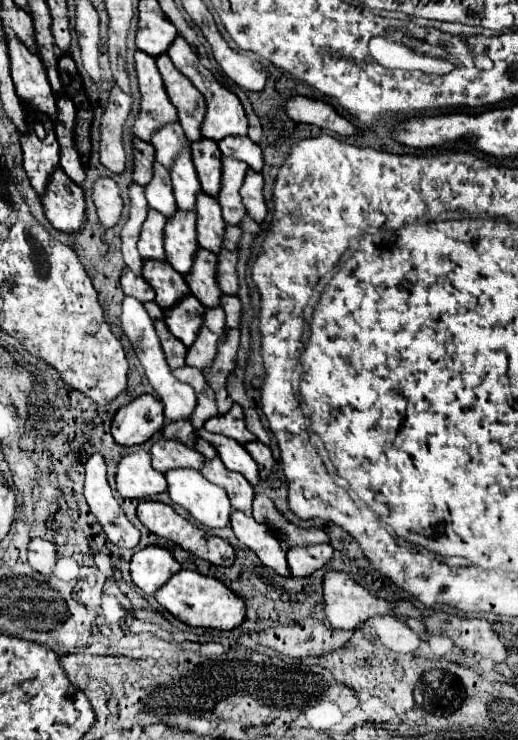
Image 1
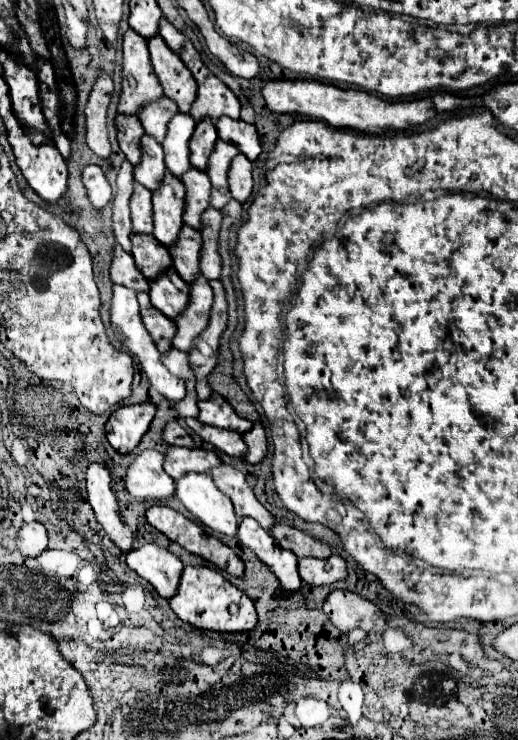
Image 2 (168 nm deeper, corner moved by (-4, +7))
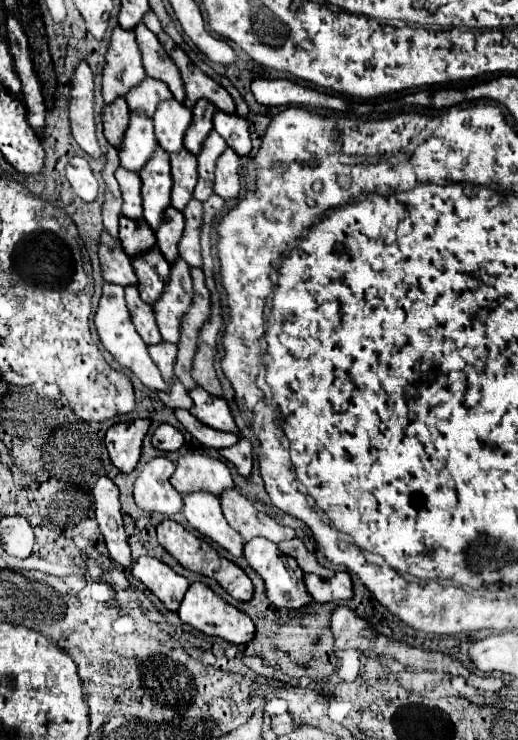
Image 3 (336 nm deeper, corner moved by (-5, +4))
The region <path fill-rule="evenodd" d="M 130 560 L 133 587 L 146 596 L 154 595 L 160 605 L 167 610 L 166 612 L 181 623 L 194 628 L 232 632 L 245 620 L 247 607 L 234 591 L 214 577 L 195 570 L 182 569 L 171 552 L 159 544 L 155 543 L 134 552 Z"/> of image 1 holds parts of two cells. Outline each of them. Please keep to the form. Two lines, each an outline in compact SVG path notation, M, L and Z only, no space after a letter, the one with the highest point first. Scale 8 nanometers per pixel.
M157 543L134 552L130 560L133 587L146 596L154 595L182 569L171 552Z
M181 569L155 592L154 597L174 619L190 627L206 630L232 632L243 623L247 612L243 599L235 595L234 591L218 579L195 570Z

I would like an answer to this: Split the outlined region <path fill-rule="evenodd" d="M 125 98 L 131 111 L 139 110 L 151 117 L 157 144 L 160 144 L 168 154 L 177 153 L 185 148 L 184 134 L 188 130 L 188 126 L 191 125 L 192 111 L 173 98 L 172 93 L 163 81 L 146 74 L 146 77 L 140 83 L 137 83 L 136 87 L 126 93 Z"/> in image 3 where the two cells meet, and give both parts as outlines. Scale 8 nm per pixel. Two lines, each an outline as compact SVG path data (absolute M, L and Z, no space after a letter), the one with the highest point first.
M146 74L146 77L137 83L136 87L126 93L125 98L131 111L139 110L152 118L159 103L172 99L173 95L163 81Z
M176 99L161 101L156 107L153 131L160 144L168 154L184 149L184 134L192 122L192 111Z

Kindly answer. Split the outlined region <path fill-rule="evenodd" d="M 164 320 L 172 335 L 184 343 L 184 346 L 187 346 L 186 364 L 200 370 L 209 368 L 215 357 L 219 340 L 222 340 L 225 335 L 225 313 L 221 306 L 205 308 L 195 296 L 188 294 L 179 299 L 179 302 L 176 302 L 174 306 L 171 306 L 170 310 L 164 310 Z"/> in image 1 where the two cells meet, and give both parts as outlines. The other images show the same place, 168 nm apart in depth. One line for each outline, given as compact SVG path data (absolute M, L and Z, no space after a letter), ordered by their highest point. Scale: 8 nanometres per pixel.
M192 294L184 295L179 302L164 310L164 320L172 335L187 348L198 338L202 327L205 306Z
M206 307L198 338L187 349L186 364L196 369L209 368L215 357L219 340L225 335L225 313L220 307Z

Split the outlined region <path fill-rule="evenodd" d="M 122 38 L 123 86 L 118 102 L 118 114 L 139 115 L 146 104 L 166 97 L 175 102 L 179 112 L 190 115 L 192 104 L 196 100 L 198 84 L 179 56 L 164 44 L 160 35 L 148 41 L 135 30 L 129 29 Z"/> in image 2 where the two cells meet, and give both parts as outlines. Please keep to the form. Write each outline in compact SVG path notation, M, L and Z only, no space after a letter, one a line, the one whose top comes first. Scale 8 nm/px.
M129 29L122 36L123 86L118 114L139 115L146 104L165 97L161 81L151 64L148 40Z
M160 35L147 42L153 69L161 81L166 98L173 100L179 112L190 115L196 100L198 84L193 74L175 52L164 44Z

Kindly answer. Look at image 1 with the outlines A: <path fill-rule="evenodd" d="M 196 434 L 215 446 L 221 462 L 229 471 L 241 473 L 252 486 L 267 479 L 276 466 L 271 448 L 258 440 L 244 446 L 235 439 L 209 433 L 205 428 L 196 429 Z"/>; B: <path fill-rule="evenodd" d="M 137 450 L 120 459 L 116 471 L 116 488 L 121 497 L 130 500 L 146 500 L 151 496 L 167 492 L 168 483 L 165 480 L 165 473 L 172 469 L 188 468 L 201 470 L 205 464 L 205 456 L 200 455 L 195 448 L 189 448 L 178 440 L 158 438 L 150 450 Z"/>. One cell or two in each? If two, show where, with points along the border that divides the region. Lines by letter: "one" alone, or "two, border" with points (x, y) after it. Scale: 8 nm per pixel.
A: two, border (245, 446), (244, 448), (256, 463), (260, 479)
B: two, border (150, 453), (151, 465), (164, 474)

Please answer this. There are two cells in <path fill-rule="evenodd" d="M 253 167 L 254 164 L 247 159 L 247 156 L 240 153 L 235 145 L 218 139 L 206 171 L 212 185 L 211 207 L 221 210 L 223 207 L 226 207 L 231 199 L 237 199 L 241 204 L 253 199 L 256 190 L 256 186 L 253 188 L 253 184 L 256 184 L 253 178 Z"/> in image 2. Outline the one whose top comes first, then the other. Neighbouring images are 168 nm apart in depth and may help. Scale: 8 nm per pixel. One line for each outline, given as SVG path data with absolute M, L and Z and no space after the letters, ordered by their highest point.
M218 139L212 152L206 174L212 185L211 207L221 210L232 199L229 188L228 170L231 161L240 154L235 145Z
M238 154L231 161L231 167L228 170L229 188L231 189L232 199L237 199L241 204L253 199L256 181L253 178L254 164L244 156Z

